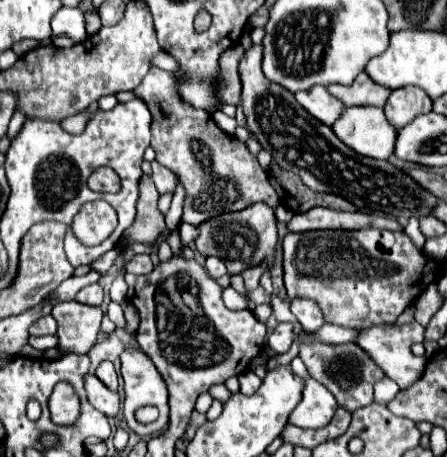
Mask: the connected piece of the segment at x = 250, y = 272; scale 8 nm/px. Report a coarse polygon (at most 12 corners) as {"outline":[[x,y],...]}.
{"outline":[[266,264],[242,272],[246,294],[258,288]]}

